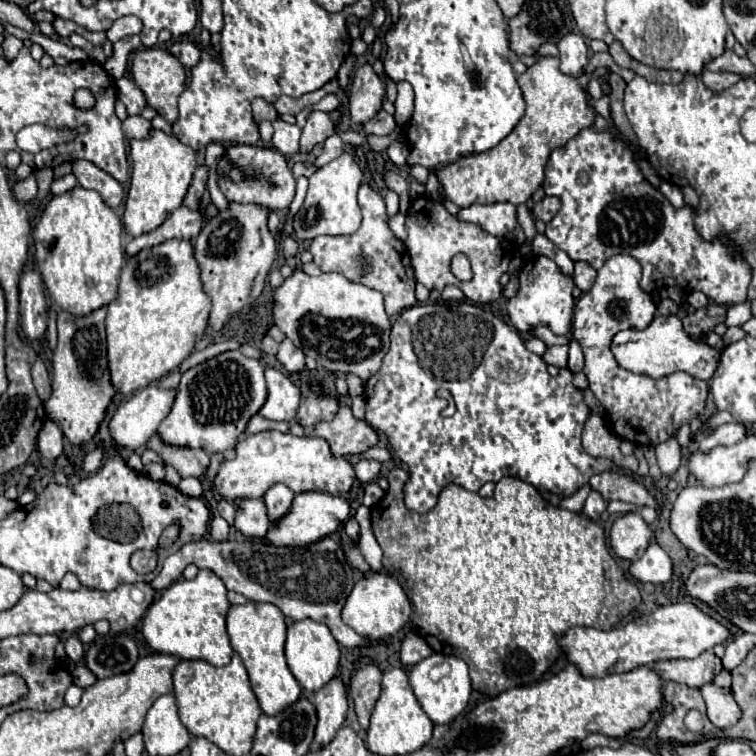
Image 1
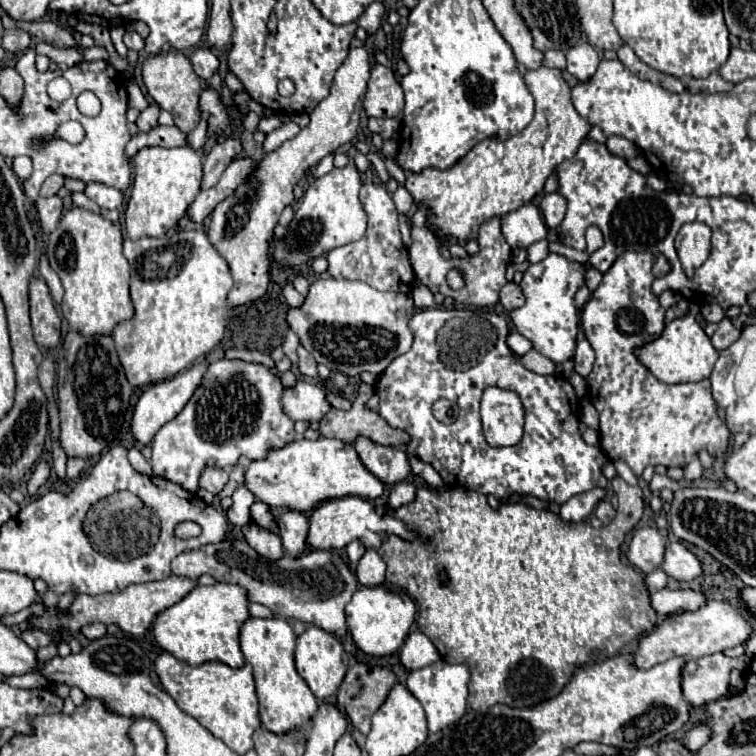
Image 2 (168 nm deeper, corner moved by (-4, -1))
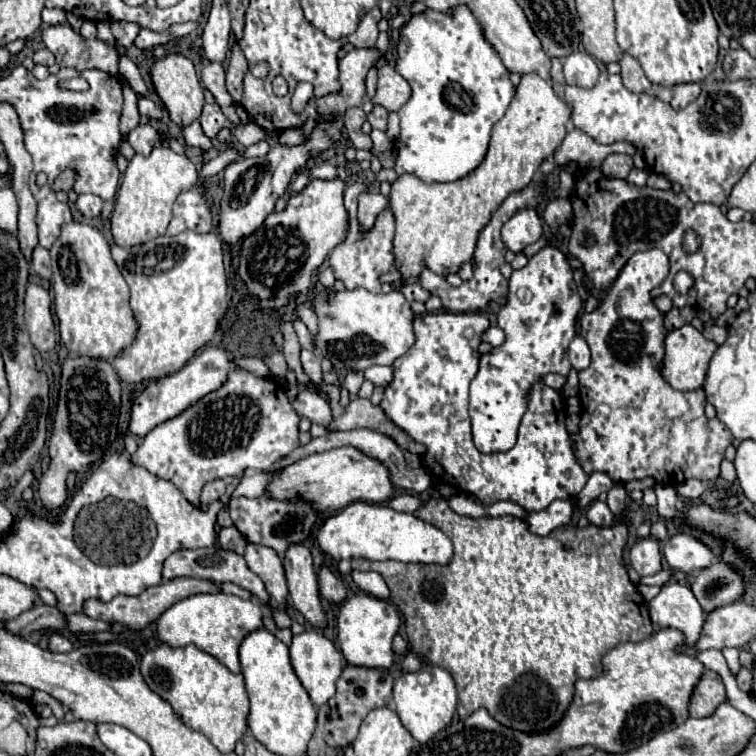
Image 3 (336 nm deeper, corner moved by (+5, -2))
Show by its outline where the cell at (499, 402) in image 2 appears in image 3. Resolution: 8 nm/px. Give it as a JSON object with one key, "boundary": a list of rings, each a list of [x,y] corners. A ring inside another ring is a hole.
{"boundary":[[[546,245],[528,259],[524,269],[512,273],[506,305],[498,311],[498,327],[504,329],[506,343],[490,355],[482,355],[478,375],[470,383],[472,437],[480,453],[512,449],[530,385],[546,373],[570,373],[572,367],[566,351],[576,335],[576,317],[580,311],[582,299],[572,277],[572,267],[556,247]]]}

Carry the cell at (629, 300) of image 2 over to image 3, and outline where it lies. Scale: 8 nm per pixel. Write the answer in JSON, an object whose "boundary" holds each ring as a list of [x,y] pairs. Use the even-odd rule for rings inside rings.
{"boundary":[[[660,249],[634,253],[620,275],[610,283],[592,313],[580,315],[580,335],[586,339],[592,361],[590,367],[580,371],[580,405],[582,421],[580,431],[572,435],[576,443],[576,457],[584,471],[604,471],[618,483],[654,477],[664,485],[680,485],[684,479],[696,477],[700,481],[714,481],[720,475],[720,461],[732,443],[732,433],[718,419],[704,415],[704,391],[676,391],[660,377],[660,359],[664,357],[664,325],[662,313],[656,309],[650,291],[668,277],[668,257]]]}

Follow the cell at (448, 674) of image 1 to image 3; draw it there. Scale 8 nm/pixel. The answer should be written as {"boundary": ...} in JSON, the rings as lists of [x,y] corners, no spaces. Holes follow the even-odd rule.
{"boundary":[[[432,665],[428,667],[428,673],[432,675],[432,681],[428,685],[418,683],[416,673],[404,673],[394,683],[396,711],[398,711],[400,719],[404,721],[404,725],[408,727],[408,731],[412,733],[412,737],[420,743],[426,743],[432,735],[442,731],[452,721],[452,715],[454,715],[456,703],[458,703],[456,685],[454,685],[452,675],[446,669],[432,667]]]}

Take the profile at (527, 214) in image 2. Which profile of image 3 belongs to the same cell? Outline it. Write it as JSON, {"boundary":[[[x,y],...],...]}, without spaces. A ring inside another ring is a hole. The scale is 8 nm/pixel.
{"boundary":[[[532,207],[518,209],[502,227],[502,241],[512,253],[520,253],[524,247],[538,241],[542,235],[542,221]]]}

